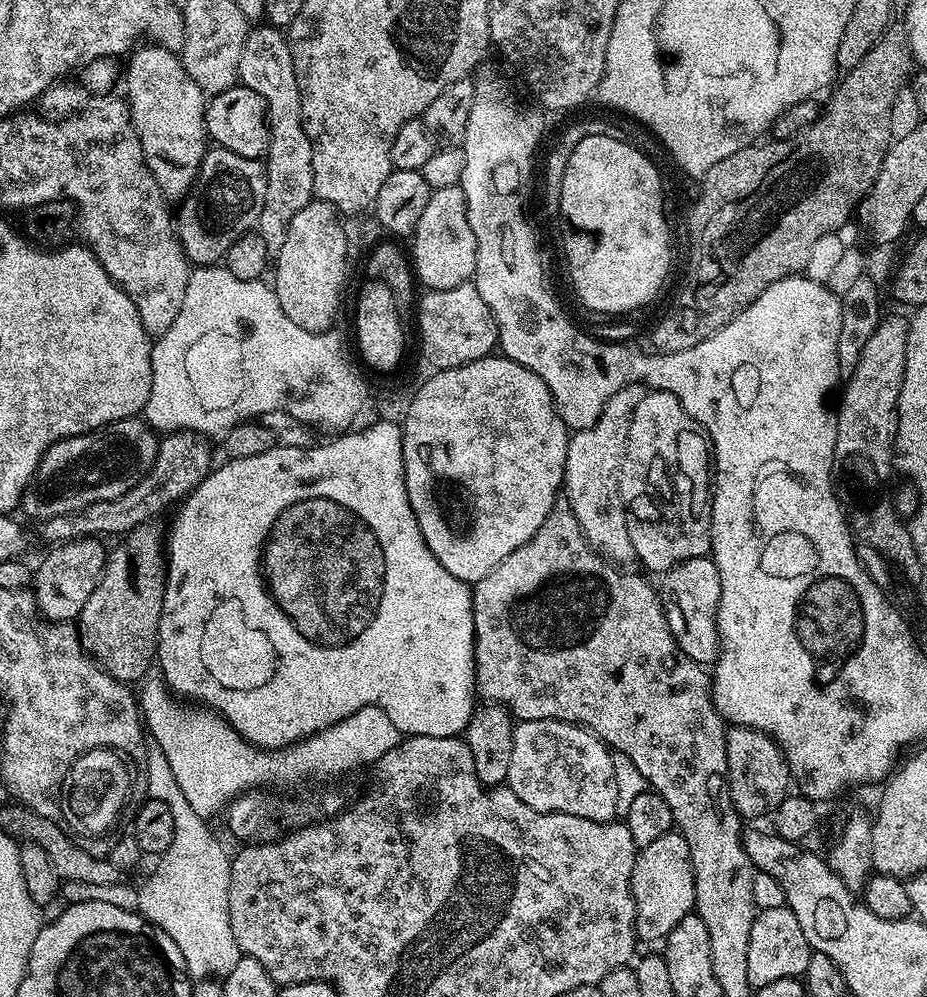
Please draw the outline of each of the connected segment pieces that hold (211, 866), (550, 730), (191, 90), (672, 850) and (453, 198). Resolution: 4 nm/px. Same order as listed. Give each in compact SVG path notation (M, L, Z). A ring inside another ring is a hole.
M164 774L160 784L149 783L146 788L147 799L166 802L170 815L174 817L174 838L170 846L155 861L156 869L148 876L148 881L138 888L138 911L144 919L150 921L155 928L160 928L172 939L174 946L184 959L184 970L193 981L205 978L223 978L234 966L238 966L242 955L238 942L234 938L234 930L230 926L230 902L228 887L232 877L232 856L218 841L212 837L212 828L205 817L199 816L190 802L186 802L186 794L182 794L182 786L178 786L178 778Z
M522 720L516 724L514 730L514 754L510 754L510 770L506 781L507 787L514 794L518 794L520 801L539 812L561 812L562 814L574 814L578 818L590 818L594 822L606 822L617 819L618 813L618 786L614 783L614 762L612 752L607 744L587 728L579 724L570 724L567 720Z
M140 46L127 60L126 103L132 115L132 124L136 127L138 142L142 142L142 154L165 197L183 198L196 183L196 175L209 143L204 125L206 94L192 81L190 74L186 74L177 53L159 46Z
M678 830L662 834L650 846L636 853L632 871L632 897L636 907L636 935L641 941L663 941L696 907L694 870L690 862L690 846Z
M459 184L432 189L430 202L426 202L426 210L422 210L422 218L418 218L418 226L410 237L410 243L412 243L410 263L414 269L414 276L425 289L450 290L459 284L469 283L475 277L476 239L474 230L470 230L466 194L460 189Z

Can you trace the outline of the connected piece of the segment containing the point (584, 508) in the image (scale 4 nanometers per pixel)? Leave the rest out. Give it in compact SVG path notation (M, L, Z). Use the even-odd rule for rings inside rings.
M643 384L622 386L618 394L610 394L598 422L594 426L572 432L568 441L568 457L564 467L563 491L568 492L567 503L582 526L588 545L620 566L636 560L636 551L630 542L630 530L624 503L620 497L620 467L626 458L630 442L630 422L634 410L642 402L646 389Z

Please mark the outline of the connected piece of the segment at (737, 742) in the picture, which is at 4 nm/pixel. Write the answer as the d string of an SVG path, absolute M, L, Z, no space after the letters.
M732 726L726 734L726 766L728 793L736 812L742 818L771 813L790 792L790 773L784 752L779 744L756 728Z

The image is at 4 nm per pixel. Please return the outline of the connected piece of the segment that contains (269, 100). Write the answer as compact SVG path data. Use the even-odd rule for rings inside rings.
M253 27L249 31L242 46L242 58L238 58L238 80L243 87L262 94L268 111L266 202L262 202L256 231L265 243L269 257L274 258L286 242L294 214L314 198L314 158L312 143L302 126L300 87L288 37L277 27L263 27Z

